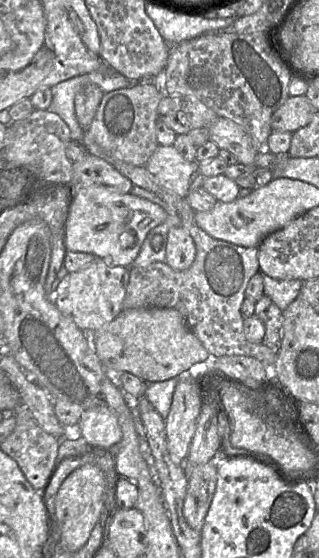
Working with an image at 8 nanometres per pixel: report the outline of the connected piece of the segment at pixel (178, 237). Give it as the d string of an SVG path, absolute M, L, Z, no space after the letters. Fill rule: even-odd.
M183 226L169 230L166 244L165 262L173 269L183 271L190 268L196 258L193 238Z

